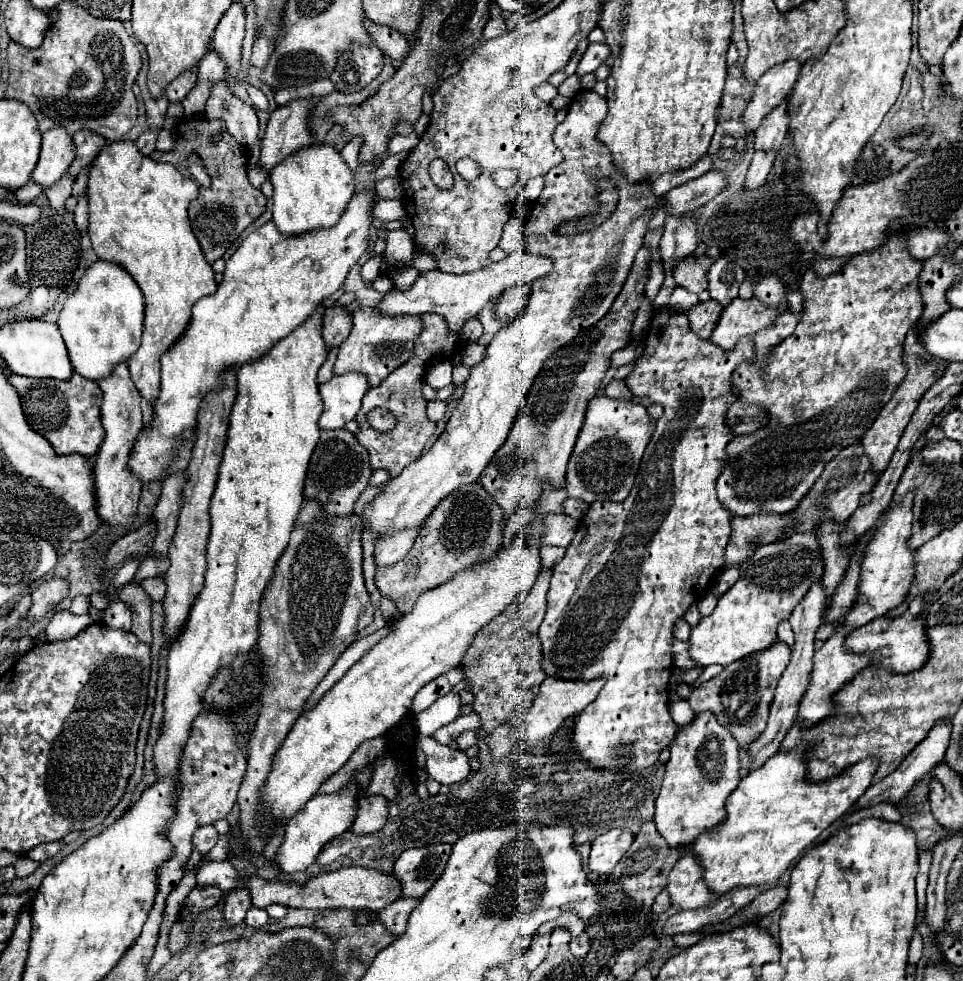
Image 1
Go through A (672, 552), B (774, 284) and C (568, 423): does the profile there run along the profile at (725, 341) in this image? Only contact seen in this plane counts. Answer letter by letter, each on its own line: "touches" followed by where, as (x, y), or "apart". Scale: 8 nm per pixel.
A: touches (724, 348)
B: touches (766, 304)
C: apart

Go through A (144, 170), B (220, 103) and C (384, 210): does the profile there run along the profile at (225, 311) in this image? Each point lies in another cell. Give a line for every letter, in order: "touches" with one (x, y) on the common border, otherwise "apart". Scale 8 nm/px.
A: touches (178, 340)
B: apart
C: touches (373, 208)

